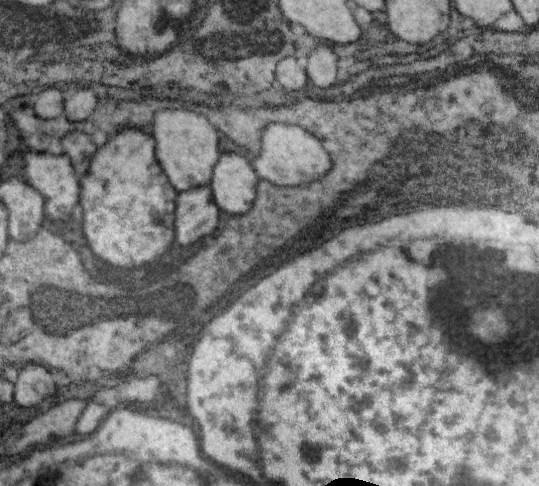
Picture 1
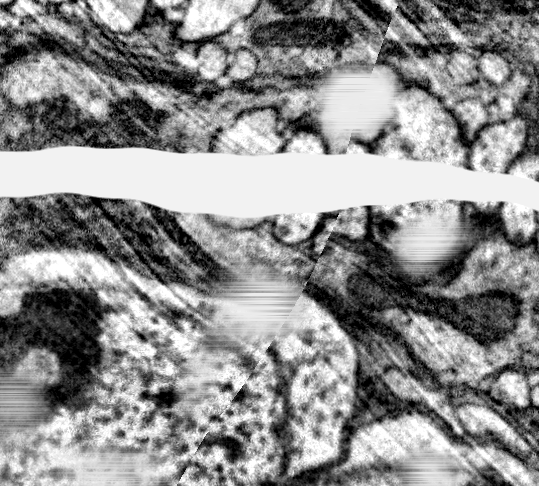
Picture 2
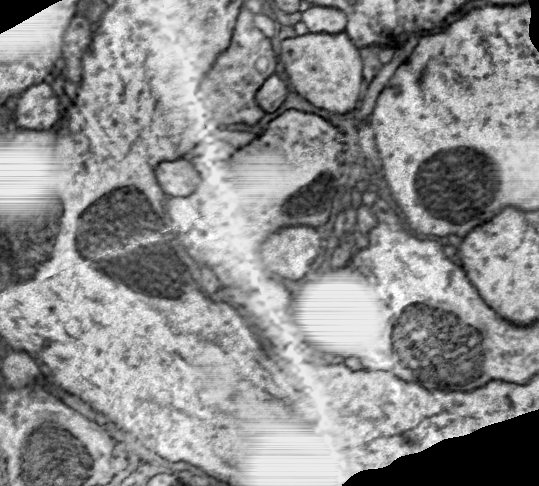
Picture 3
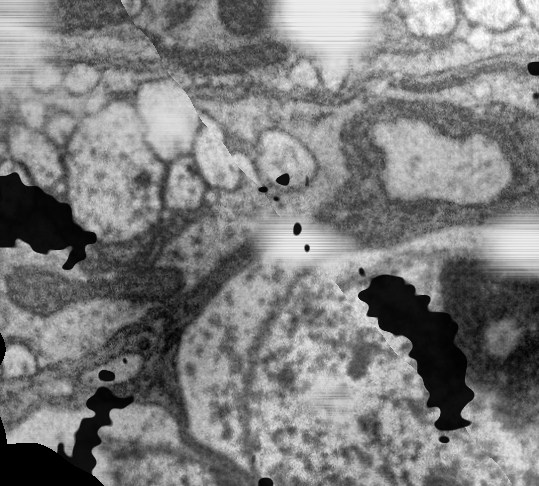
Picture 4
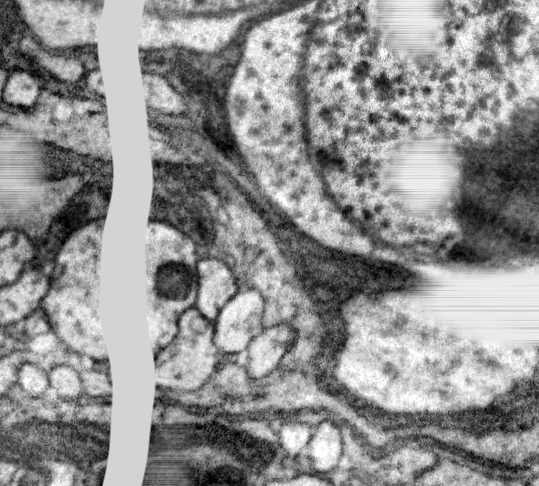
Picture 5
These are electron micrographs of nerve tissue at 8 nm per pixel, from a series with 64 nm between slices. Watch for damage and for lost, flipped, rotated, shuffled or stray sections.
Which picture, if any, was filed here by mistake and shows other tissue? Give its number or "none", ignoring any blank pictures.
3

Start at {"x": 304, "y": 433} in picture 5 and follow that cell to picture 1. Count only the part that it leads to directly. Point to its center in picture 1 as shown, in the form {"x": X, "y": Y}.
{"x": 288, "y": 76}

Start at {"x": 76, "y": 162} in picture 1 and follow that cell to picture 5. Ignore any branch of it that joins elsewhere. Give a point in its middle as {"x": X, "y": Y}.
{"x": 38, "y": 322}

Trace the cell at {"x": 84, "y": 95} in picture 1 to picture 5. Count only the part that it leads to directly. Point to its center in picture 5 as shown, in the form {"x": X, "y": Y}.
{"x": 65, "y": 380}

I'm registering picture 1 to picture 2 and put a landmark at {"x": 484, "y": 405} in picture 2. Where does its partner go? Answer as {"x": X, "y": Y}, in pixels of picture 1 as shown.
{"x": 59, "y": 399}

